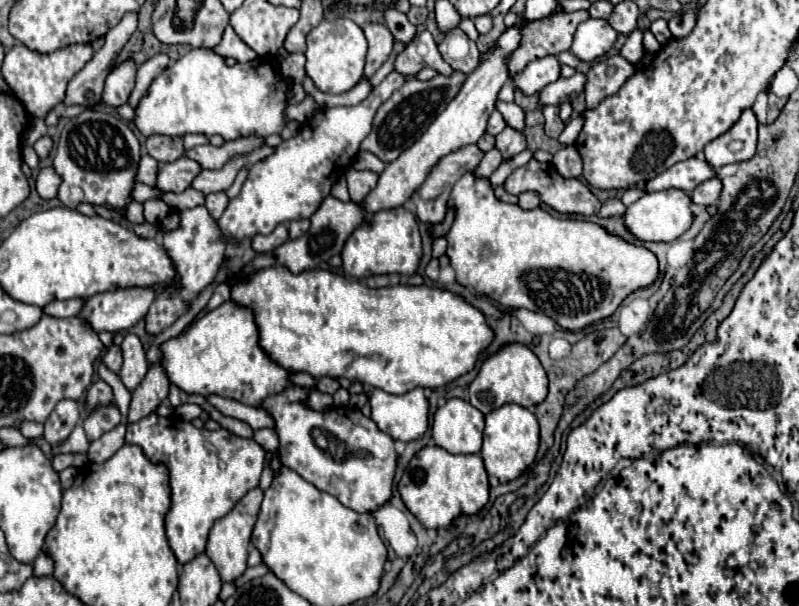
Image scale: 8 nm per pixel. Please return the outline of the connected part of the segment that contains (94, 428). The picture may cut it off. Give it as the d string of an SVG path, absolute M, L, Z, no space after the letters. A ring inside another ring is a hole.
M98 407L88 419L84 419L84 431L88 441L94 441L104 433L112 431L120 423L122 423L122 415L116 407Z

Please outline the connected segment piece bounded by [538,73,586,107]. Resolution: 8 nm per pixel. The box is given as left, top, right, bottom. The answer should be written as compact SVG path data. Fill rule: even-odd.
M574 73L570 79L560 77L558 81L546 85L540 91L540 107L544 105L560 105L564 101L572 101L584 89L584 73Z

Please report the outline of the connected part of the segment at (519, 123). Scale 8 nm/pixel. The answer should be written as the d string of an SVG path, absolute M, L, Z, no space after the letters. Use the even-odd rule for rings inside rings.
M498 101L496 103L496 109L502 113L504 121L516 129L516 131L524 131L524 111L516 105L516 103L504 103L504 101Z

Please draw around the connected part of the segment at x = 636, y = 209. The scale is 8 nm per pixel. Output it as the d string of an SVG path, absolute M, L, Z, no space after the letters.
M668 189L658 193L646 193L636 203L632 203L624 213L624 227L638 241L674 241L692 225L690 197L680 189Z

